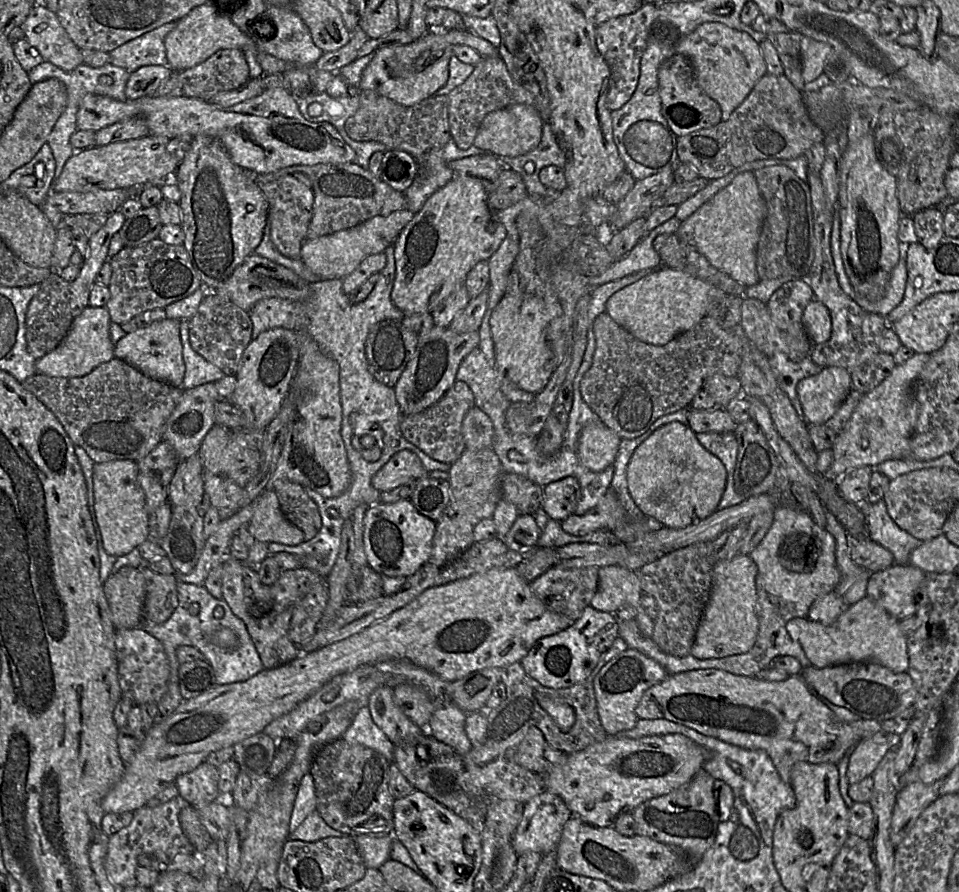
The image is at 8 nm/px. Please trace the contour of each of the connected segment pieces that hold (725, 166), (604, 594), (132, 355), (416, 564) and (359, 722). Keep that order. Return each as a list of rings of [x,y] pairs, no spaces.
[[[766,74],[728,120],[678,137],[677,156],[679,163],[693,166],[699,177],[711,181],[753,161],[796,159],[823,140],[824,133],[809,117],[802,92],[784,75]]]
[[[617,565],[604,566],[598,568],[598,588],[590,602],[590,606],[597,610],[615,613],[624,605],[630,605],[636,611],[636,621],[641,633],[646,637],[652,637],[654,622],[641,604],[642,593],[637,572]]]
[[[165,318],[145,328],[127,333],[114,343],[114,356],[138,369],[144,375],[180,388],[185,374],[179,333],[181,321]]]
[[[409,499],[371,505],[363,520],[363,544],[367,562],[381,575],[408,577],[430,560],[435,531],[436,521],[419,513]]]
[[[362,707],[343,734],[347,742],[360,744],[381,754],[389,763],[394,762],[394,744],[374,723],[369,709]]]

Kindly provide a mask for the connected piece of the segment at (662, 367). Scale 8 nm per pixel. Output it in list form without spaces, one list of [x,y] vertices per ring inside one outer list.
[[[606,312],[593,322],[596,348],[590,369],[580,382],[582,399],[597,419],[613,430],[622,440],[644,434],[660,417],[687,409],[705,379],[714,375],[738,376],[742,359],[742,342],[738,333],[724,329],[709,315],[704,316],[693,328],[678,335],[669,343],[657,346],[638,340],[617,324]]]

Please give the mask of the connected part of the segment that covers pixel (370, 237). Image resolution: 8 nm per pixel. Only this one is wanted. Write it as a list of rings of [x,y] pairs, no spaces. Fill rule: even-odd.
[[[409,209],[392,212],[388,215],[375,216],[352,228],[332,234],[306,240],[302,245],[300,259],[321,279],[343,279],[352,273],[368,256],[384,253],[413,219],[414,213]]]

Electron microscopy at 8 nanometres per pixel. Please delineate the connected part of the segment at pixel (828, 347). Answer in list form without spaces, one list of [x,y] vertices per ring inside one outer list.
[[[809,171],[808,185],[810,187],[814,212],[814,259],[805,281],[814,293],[814,300],[824,304],[831,316],[832,331],[829,340],[820,344],[813,344],[809,357],[822,367],[841,367],[851,370],[879,352],[882,332],[890,325],[886,316],[864,310],[854,298],[841,287],[836,273],[831,252],[831,212],[826,205],[826,196],[819,172]]]

